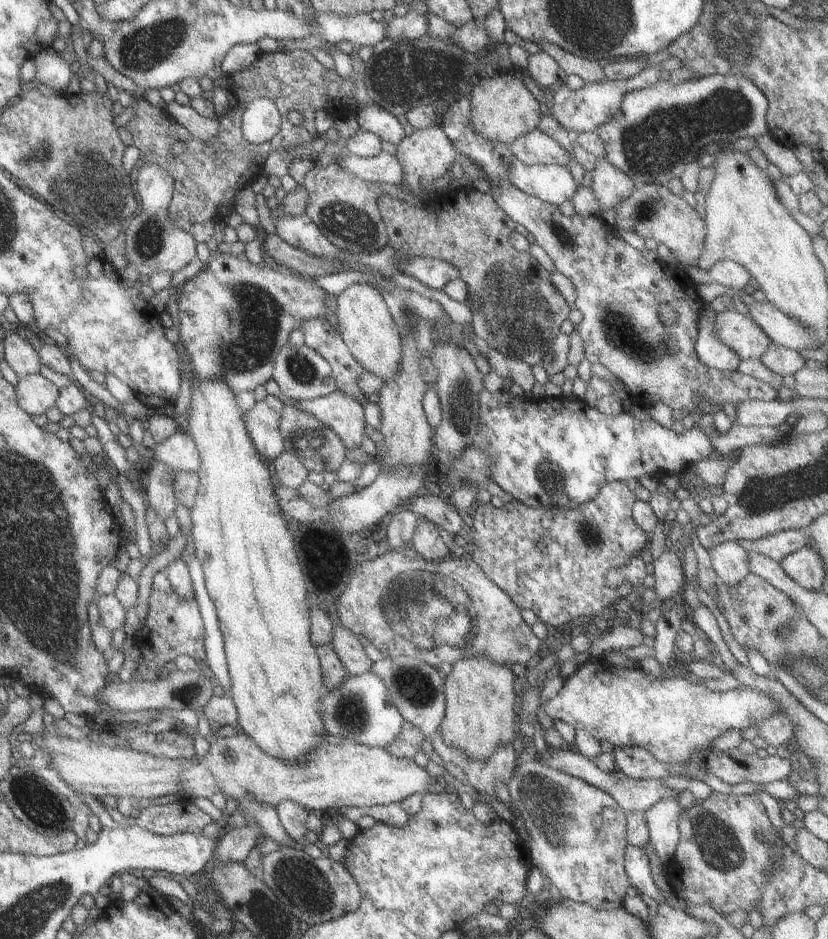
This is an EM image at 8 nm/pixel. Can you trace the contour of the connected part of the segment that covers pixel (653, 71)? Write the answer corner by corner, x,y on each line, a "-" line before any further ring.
660,64
653,68
642,68
632,78
626,80
610,80
604,78
600,82
585,83
579,90
567,87
559,88
552,94
552,106
549,113
565,130
573,133
593,131
600,124
606,123
619,108
622,96
626,91
640,89
658,80
661,72

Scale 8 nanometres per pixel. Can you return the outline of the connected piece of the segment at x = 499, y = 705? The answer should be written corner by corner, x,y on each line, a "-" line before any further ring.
479,656
455,660
451,666
452,668
447,672
447,675
443,675
444,712
438,729
439,734
445,744
461,750
463,754
467,754
467,758
477,758
477,760
489,758
497,746
501,746
507,740
513,740
517,736
513,732
513,724
515,724
513,673
509,665
497,664
489,658
479,658

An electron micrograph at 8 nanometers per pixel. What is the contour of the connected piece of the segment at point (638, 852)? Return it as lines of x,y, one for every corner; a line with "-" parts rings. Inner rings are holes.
626,846
623,856
623,872
630,886
633,886
638,892
642,891
645,896
656,901
657,904
665,903
666,898
662,897
651,879
649,862
644,849

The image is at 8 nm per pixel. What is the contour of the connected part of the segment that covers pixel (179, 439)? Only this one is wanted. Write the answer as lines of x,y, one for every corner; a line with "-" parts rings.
183,429
171,434
167,440
155,443
151,454
153,459
165,462
173,471
197,472
199,468
199,454
195,444

